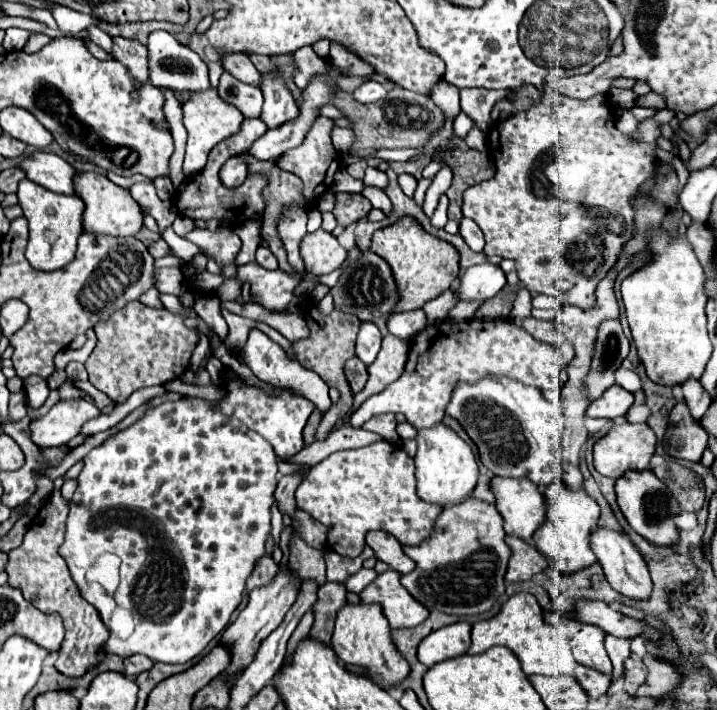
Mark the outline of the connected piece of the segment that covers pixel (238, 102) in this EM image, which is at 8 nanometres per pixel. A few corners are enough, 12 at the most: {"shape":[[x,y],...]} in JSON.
{"shape":[[222,74],[218,94],[246,118],[258,118],[262,90]]}

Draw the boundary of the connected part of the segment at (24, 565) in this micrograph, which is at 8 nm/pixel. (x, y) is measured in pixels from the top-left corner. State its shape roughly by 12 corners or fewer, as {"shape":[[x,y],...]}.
{"shape":[[56,490],[8,552],[8,584],[66,636],[54,666],[82,676],[108,640],[58,552],[70,502]]}

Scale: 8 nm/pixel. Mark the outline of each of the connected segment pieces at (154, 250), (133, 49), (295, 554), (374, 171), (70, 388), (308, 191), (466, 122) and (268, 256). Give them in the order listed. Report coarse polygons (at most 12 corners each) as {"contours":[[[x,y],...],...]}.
{"contours":[[[162,238],[148,250],[154,258],[172,256],[170,246]],[[114,36],[112,56],[144,84],[146,46],[140,40]],[[296,534],[290,540],[292,568],[300,580],[326,582],[322,552]],[[366,168],[366,186],[386,188],[384,172],[378,168]],[[74,382],[58,388],[60,400],[80,400],[84,392]],[[322,116],[298,148],[284,152],[280,168],[300,176],[308,202],[334,182],[340,154]],[[464,112],[454,118],[454,134],[466,138],[472,120]],[[258,246],[256,262],[270,270],[278,268],[276,256]]]}

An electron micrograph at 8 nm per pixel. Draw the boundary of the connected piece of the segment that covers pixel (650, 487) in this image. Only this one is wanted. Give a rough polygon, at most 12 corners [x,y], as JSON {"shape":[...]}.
{"shape":[[652,470],[616,480],[628,524],[656,548],[678,544],[680,504]]}

